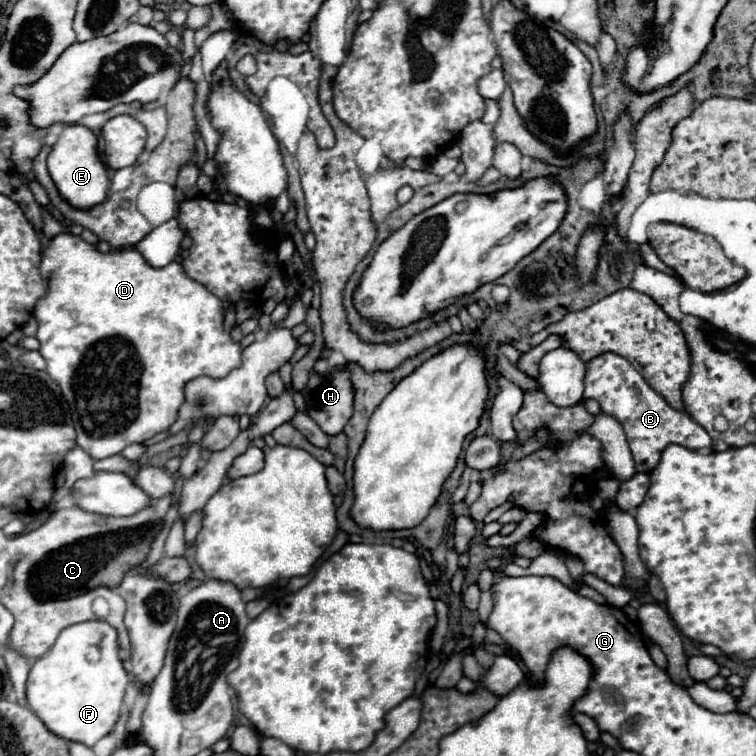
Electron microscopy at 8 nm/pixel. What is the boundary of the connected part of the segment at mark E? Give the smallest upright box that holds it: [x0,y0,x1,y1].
[47,125,109,209]

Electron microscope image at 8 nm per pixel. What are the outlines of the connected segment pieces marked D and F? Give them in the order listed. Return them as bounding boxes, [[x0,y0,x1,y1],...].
[[33,233,241,477],[27,621,129,747]]

